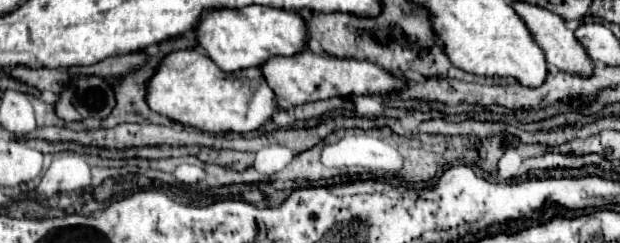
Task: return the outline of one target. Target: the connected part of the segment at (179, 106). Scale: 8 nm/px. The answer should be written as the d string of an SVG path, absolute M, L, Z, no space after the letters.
M201 47L167 55L147 87L147 103L151 109L177 123L207 133L257 131L281 111L281 105L259 67L241 73L225 73L211 61L209 55L205 55Z

